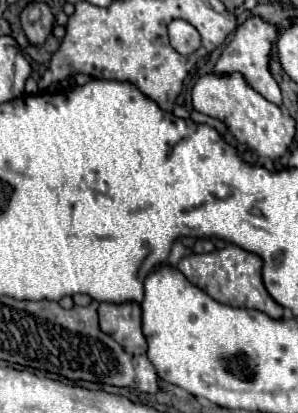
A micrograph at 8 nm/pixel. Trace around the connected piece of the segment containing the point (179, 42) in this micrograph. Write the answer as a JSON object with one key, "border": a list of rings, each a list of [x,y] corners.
{"border":[[[175,20],[169,24],[171,46],[181,55],[190,55],[201,46],[200,34],[185,20]]]}

